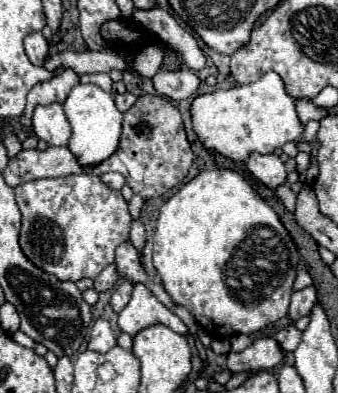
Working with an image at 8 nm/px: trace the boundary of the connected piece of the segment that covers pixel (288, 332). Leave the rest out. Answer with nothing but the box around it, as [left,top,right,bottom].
[275,322,301,352]

